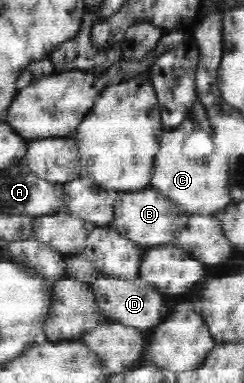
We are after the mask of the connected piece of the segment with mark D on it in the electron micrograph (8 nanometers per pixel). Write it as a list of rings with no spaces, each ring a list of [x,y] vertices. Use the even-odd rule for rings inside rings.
[[[103,276],[97,278],[90,288],[94,293],[96,303],[101,312],[111,318],[111,320],[119,320],[121,324],[134,328],[153,328],[157,324],[162,324],[163,316],[161,316],[161,308],[165,304],[163,296],[155,286],[140,277],[129,282],[121,282],[117,277]]]

